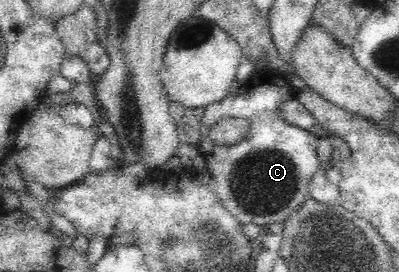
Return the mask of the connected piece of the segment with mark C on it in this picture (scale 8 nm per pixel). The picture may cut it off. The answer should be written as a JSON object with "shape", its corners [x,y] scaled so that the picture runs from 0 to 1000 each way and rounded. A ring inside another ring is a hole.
{"shape":[[[642,254],[609,298],[602,327],[594,349],[574,342],[551,375],[511,393],[499,467],[499,566],[519,599],[516,621],[536,658],[556,757],[609,827],[672,835],[714,813],[777,717],[779,651],[807,607],[792,559],[799,504],[707,434],[704,382],[734,364],[742,331],[684,254]],[[571,426],[612,430],[627,452],[627,478],[614,511],[586,537],[544,537],[519,507],[519,493],[526,496],[524,460]]]}

